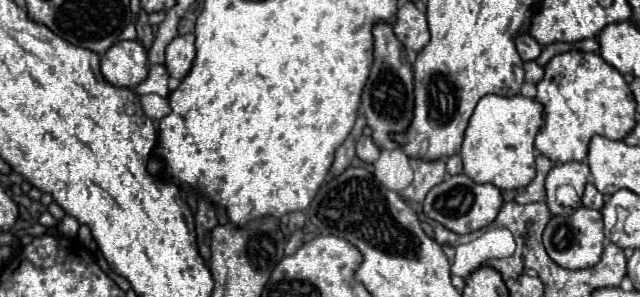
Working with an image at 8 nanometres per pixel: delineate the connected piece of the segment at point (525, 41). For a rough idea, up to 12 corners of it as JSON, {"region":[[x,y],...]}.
{"region":[[530,33],[516,37],[522,61],[534,61],[542,47],[530,37]]}

